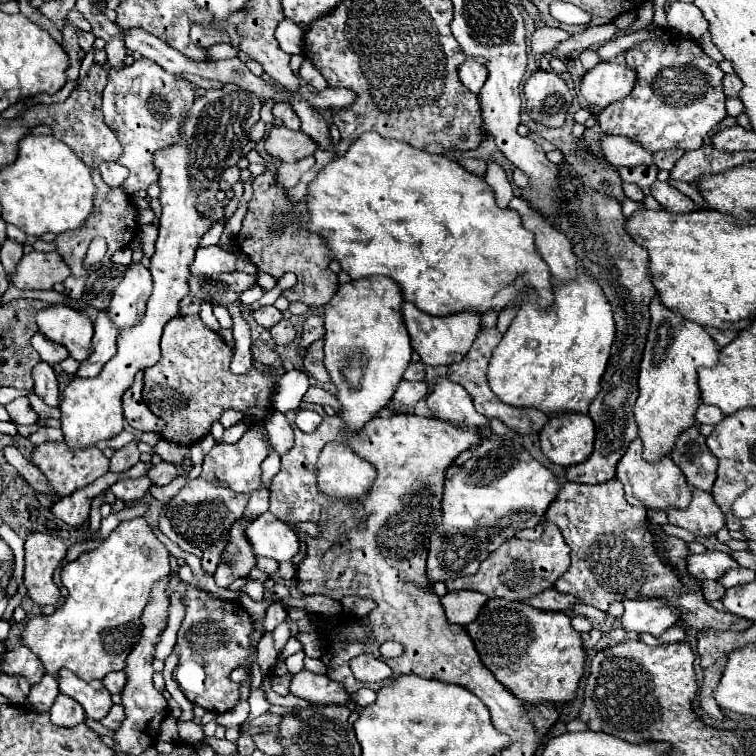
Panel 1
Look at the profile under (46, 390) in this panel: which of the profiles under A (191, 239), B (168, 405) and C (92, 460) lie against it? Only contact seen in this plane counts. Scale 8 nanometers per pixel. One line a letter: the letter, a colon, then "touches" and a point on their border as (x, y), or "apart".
A: touches (59, 399)
B: apart
C: apart

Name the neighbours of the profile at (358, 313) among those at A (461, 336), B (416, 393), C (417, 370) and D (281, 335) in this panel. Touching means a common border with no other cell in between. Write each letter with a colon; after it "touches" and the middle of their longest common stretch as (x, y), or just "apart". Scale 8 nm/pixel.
A: touches (406, 326)
B: touches (396, 389)
C: touches (405, 369)
D: apart

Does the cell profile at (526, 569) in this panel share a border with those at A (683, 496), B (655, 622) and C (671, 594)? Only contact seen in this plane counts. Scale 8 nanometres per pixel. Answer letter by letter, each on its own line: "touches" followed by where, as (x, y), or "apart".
A: apart
B: apart
C: touches (566, 543)

